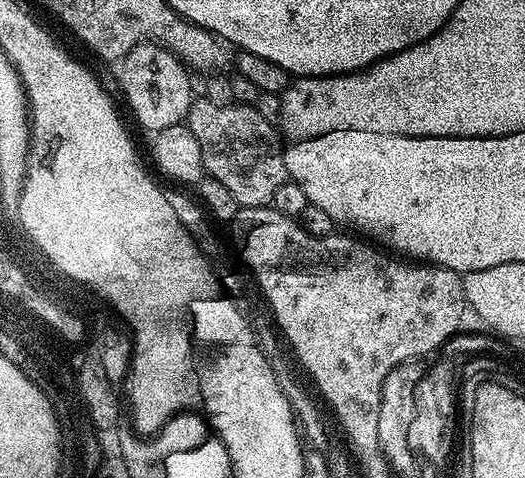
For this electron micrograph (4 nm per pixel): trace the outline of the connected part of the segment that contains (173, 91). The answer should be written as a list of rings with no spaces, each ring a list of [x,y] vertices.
[[[149,41],[139,43],[126,54],[125,59],[121,60],[120,67],[122,67],[122,69],[120,68],[121,94],[130,102],[130,107],[134,110],[139,125],[147,127],[147,132],[153,133],[160,129],[168,129],[172,125],[182,123],[189,116],[192,102],[192,96],[190,96],[190,78],[192,75],[186,64],[180,62],[171,51],[158,46],[157,43]]]

